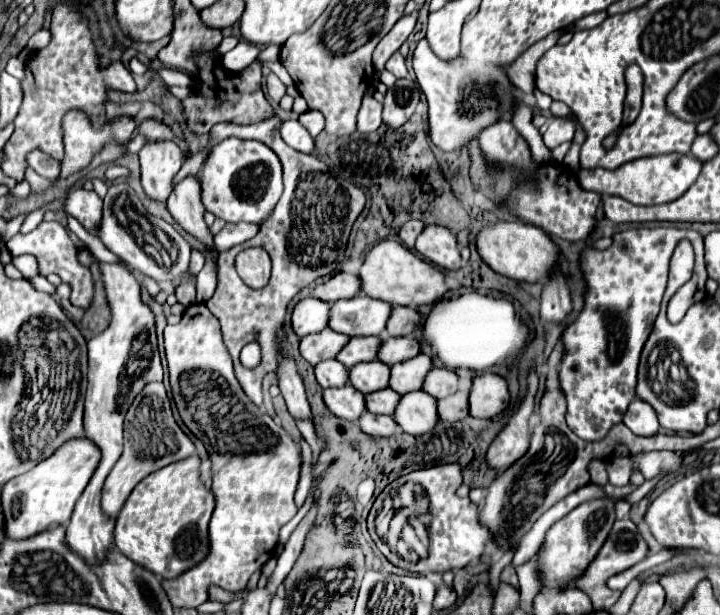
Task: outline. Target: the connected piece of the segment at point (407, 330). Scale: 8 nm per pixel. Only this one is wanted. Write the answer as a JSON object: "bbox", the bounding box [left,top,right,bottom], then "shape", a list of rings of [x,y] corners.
{"bbox":[387,306,419,336],"shape":[[[393,306],[389,320],[387,320],[387,334],[389,336],[411,336],[417,322],[419,322],[417,310]]]}

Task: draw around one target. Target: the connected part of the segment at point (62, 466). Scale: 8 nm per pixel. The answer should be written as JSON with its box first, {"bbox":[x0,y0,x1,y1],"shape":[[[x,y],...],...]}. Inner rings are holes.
{"bbox":[3,440,101,540],"shape":[[[69,440],[69,444],[63,444],[51,458],[39,462],[33,470],[17,480],[5,484],[3,514],[7,538],[23,540],[41,534],[45,528],[65,526],[71,518],[77,498],[97,468],[97,460],[101,460],[101,452],[97,452],[91,440]]]}

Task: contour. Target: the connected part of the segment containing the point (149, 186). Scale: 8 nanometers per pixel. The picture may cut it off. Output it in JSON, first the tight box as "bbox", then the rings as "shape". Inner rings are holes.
{"bbox":[141,140,185,200],"shape":[[[169,140],[149,142],[141,148],[141,184],[147,196],[167,200],[171,194],[171,180],[179,172],[185,152]]]}

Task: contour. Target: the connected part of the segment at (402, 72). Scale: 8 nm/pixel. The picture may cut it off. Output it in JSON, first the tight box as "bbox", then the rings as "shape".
{"bbox":[385,52,407,78],"shape":[[[395,52],[389,60],[387,60],[387,66],[385,66],[391,74],[395,74],[397,78],[405,78],[407,76],[407,66],[405,66],[405,58],[401,56],[401,52]]]}

